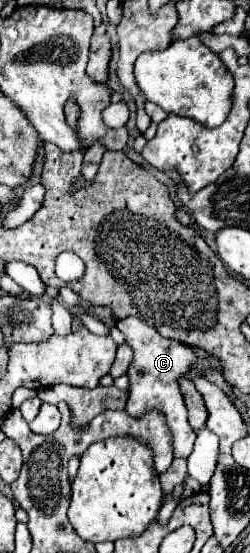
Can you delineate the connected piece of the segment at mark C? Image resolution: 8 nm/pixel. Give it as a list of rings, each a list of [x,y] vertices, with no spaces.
[[[135,317],[119,319],[115,323],[115,327],[125,335],[125,343],[133,349],[133,361],[127,371],[129,399],[127,399],[125,411],[129,415],[141,415],[141,411],[147,411],[147,409],[155,409],[155,407],[161,409],[167,415],[167,423],[173,433],[175,457],[189,457],[197,435],[188,423],[187,407],[185,407],[183,395],[179,391],[179,379],[191,377],[193,367],[199,363],[197,353],[189,345],[161,337],[153,327],[145,325],[141,319],[135,319]]]

